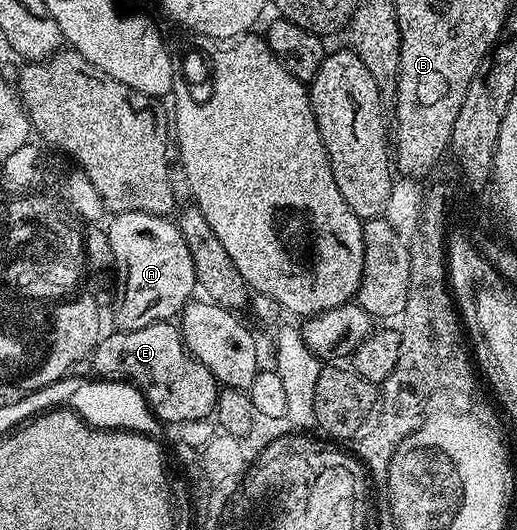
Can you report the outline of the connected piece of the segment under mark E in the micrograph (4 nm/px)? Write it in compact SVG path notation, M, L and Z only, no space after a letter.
M174 323L150 324L141 330L120 332L111 330L103 341L94 345L89 364L95 367L94 375L109 380L130 382L142 392L147 404L160 421L172 424L190 424L192 420L205 420L214 413L220 385L215 376L200 360L193 356L183 341L182 331Z

